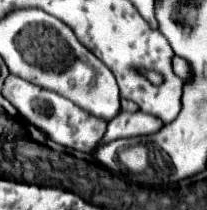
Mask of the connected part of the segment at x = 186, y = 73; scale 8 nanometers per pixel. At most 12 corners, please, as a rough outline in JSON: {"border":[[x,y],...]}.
{"border":[[173,58],[175,74],[187,84],[191,66],[183,58]]}

